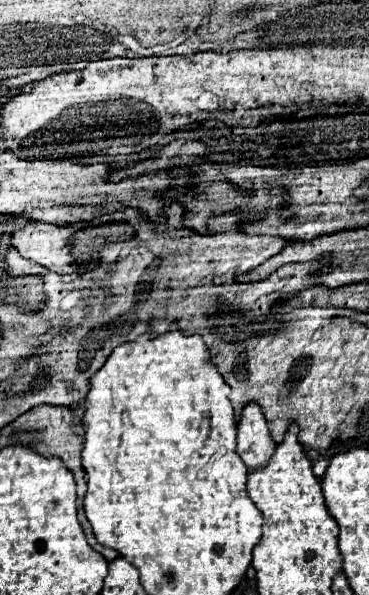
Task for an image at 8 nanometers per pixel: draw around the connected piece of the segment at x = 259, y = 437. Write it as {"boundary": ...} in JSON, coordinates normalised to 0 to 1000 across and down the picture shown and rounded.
{"boundary":[[[669,677],[642,711],[642,761],[675,788],[691,788],[729,775],[740,751],[707,684],[696,677]]]}

